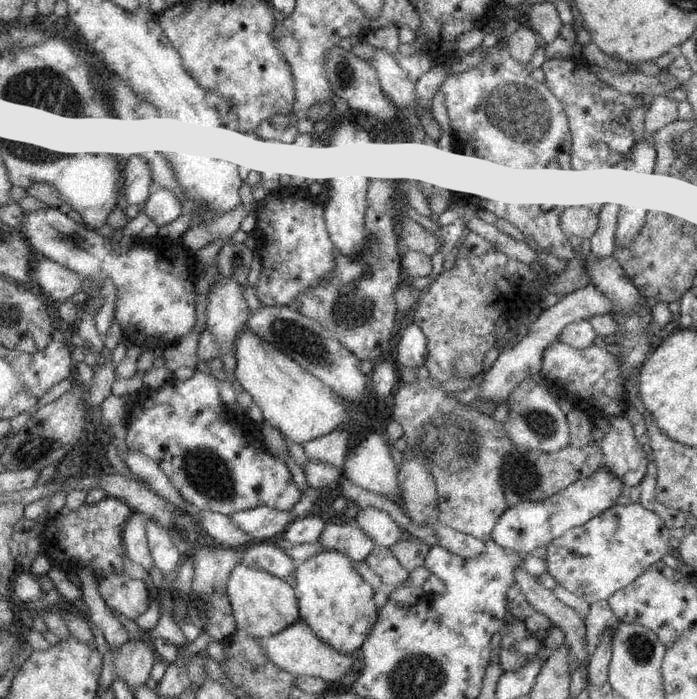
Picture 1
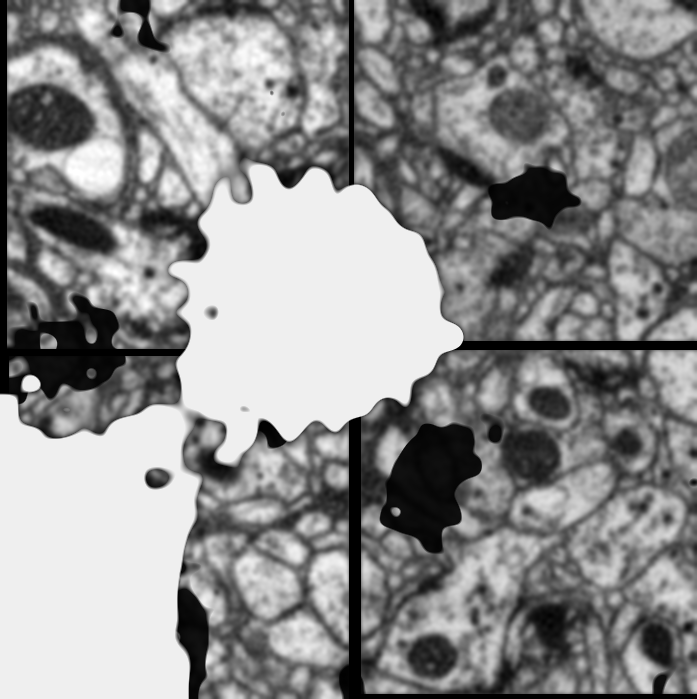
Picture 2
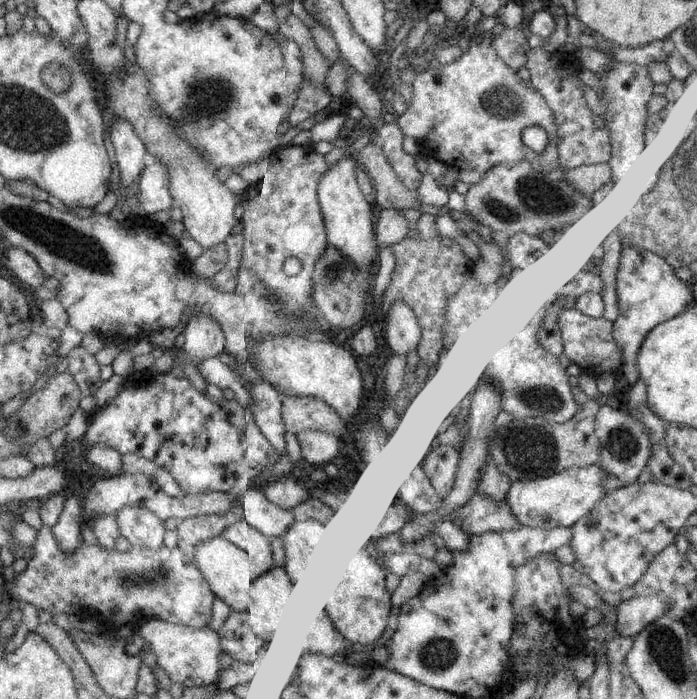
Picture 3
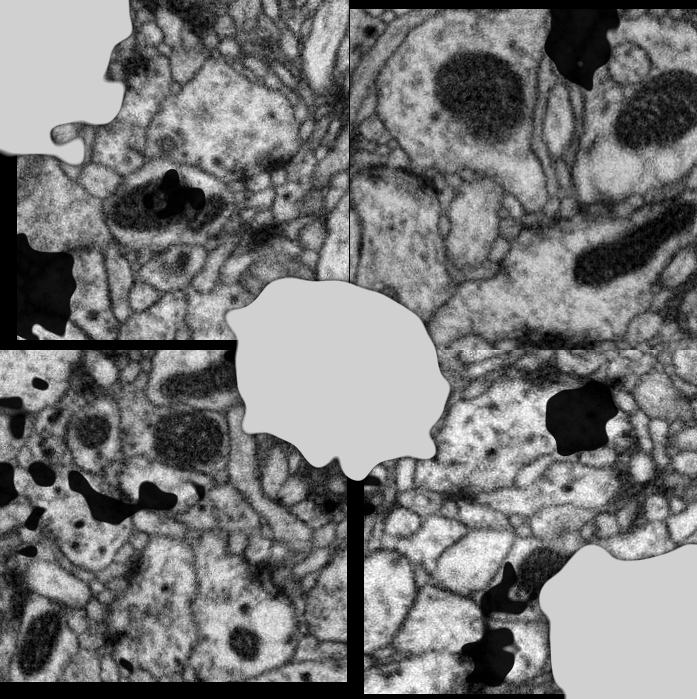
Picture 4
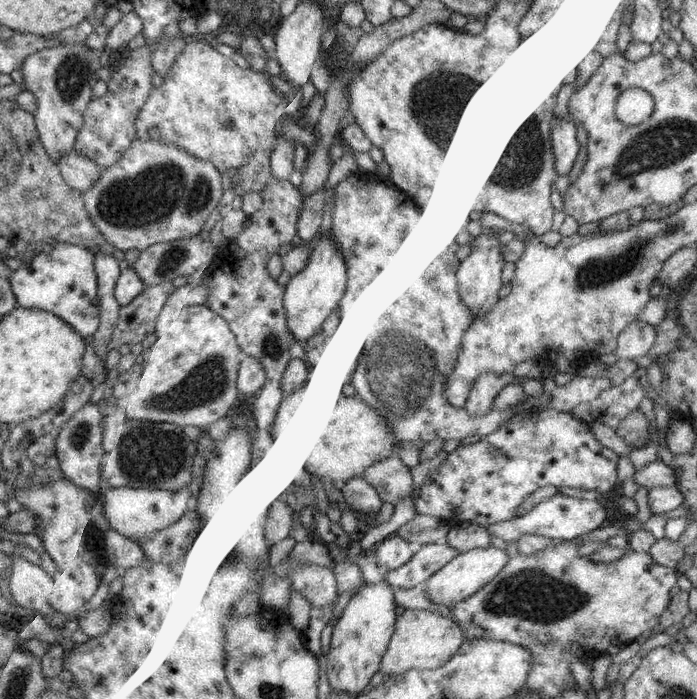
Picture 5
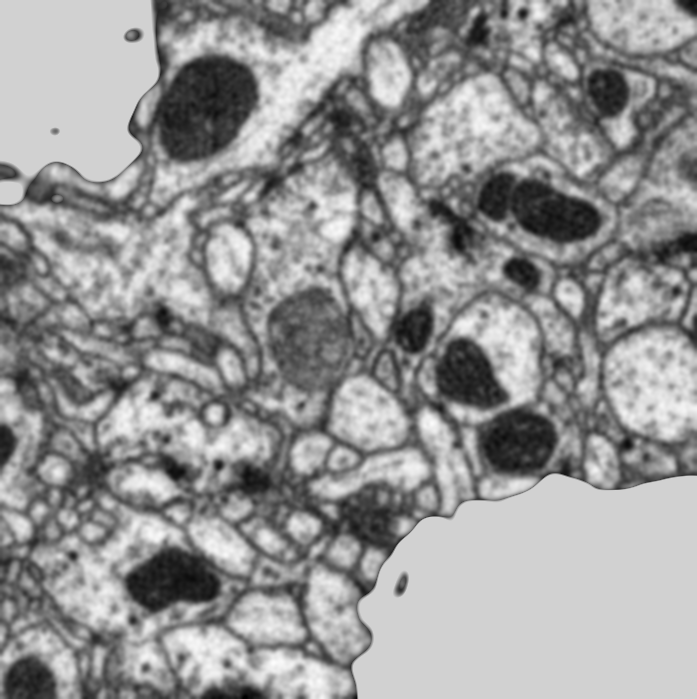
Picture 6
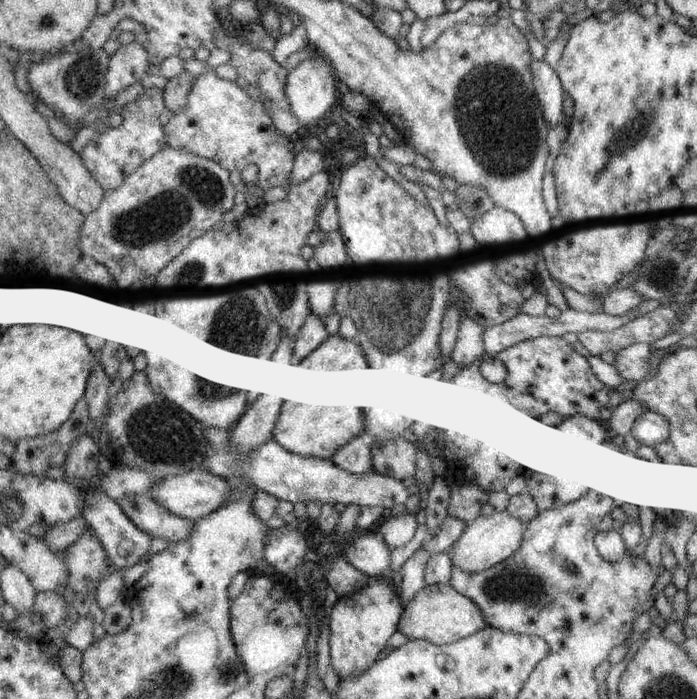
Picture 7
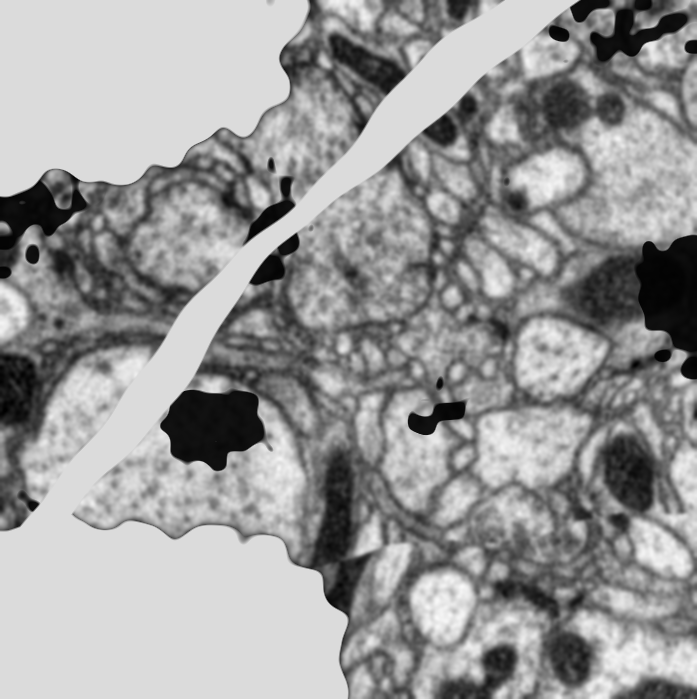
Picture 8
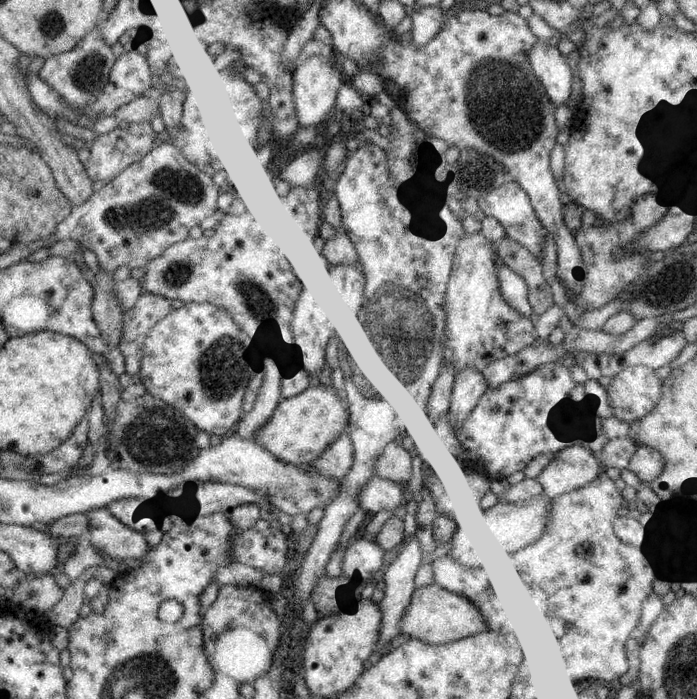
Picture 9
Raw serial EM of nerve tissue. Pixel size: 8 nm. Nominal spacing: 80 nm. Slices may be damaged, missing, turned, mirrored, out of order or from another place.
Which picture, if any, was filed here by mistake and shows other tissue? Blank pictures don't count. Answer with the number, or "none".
8

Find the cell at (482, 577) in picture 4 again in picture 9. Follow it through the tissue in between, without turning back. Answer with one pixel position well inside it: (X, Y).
(505, 528)

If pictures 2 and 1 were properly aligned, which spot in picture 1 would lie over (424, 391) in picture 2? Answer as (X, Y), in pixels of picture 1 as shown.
(411, 406)

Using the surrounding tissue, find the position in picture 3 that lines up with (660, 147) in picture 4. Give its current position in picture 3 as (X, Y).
(28, 153)

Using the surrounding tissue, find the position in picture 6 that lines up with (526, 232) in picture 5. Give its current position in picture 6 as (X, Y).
(179, 201)

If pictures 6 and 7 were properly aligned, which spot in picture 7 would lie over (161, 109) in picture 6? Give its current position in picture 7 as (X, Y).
(539, 112)

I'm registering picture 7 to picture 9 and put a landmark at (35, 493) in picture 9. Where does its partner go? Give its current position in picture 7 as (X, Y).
(39, 488)

